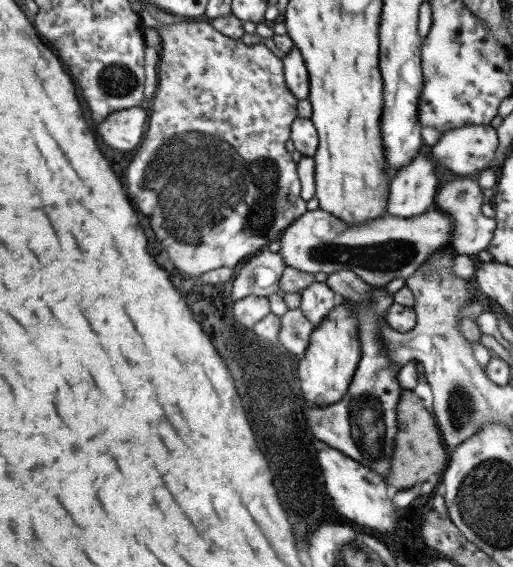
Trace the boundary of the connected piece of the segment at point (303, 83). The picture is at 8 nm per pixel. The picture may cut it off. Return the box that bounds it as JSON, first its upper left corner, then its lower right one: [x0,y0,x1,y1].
[281,47,309,100]

